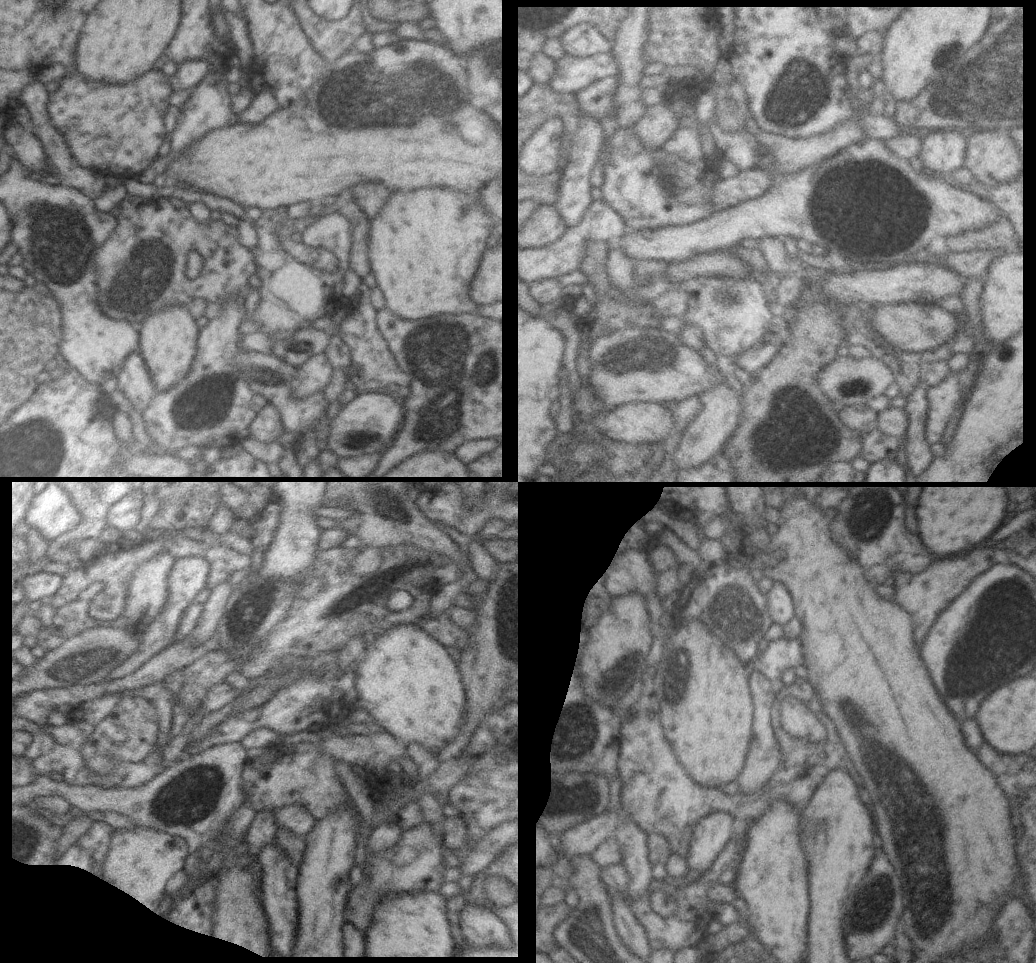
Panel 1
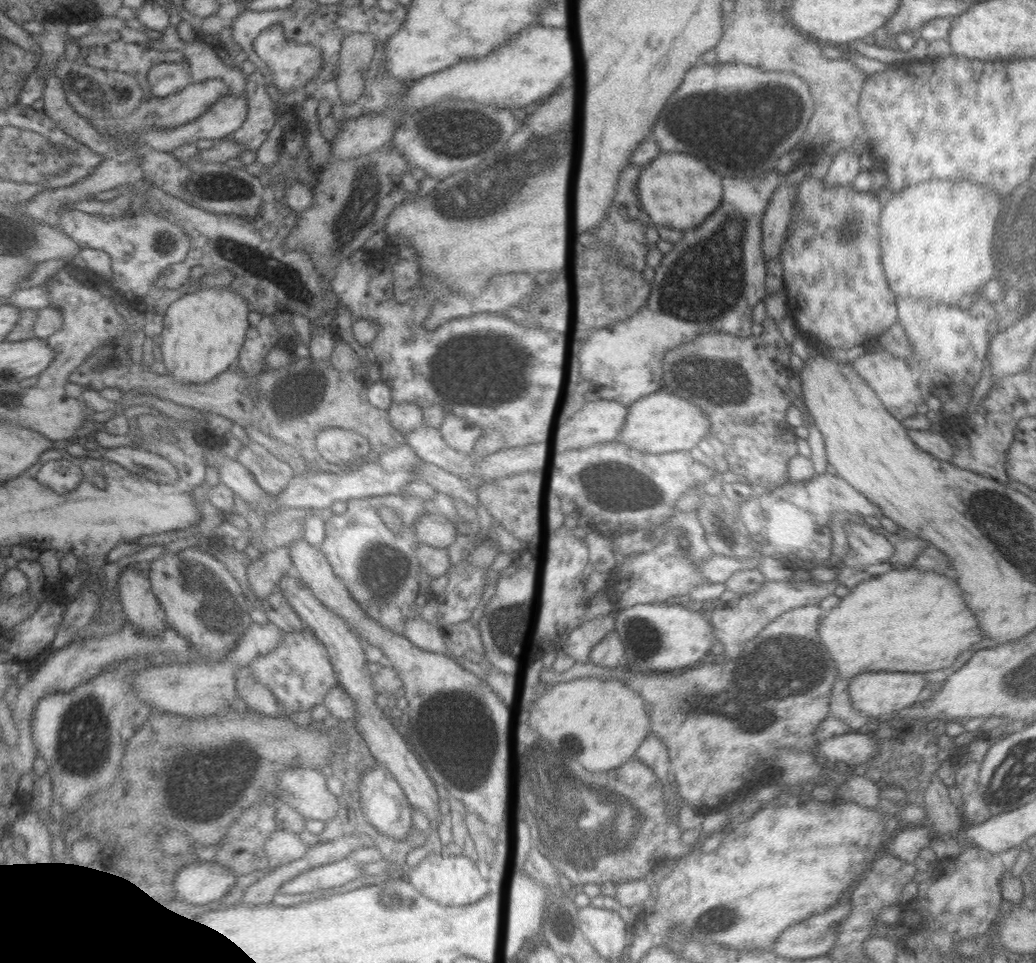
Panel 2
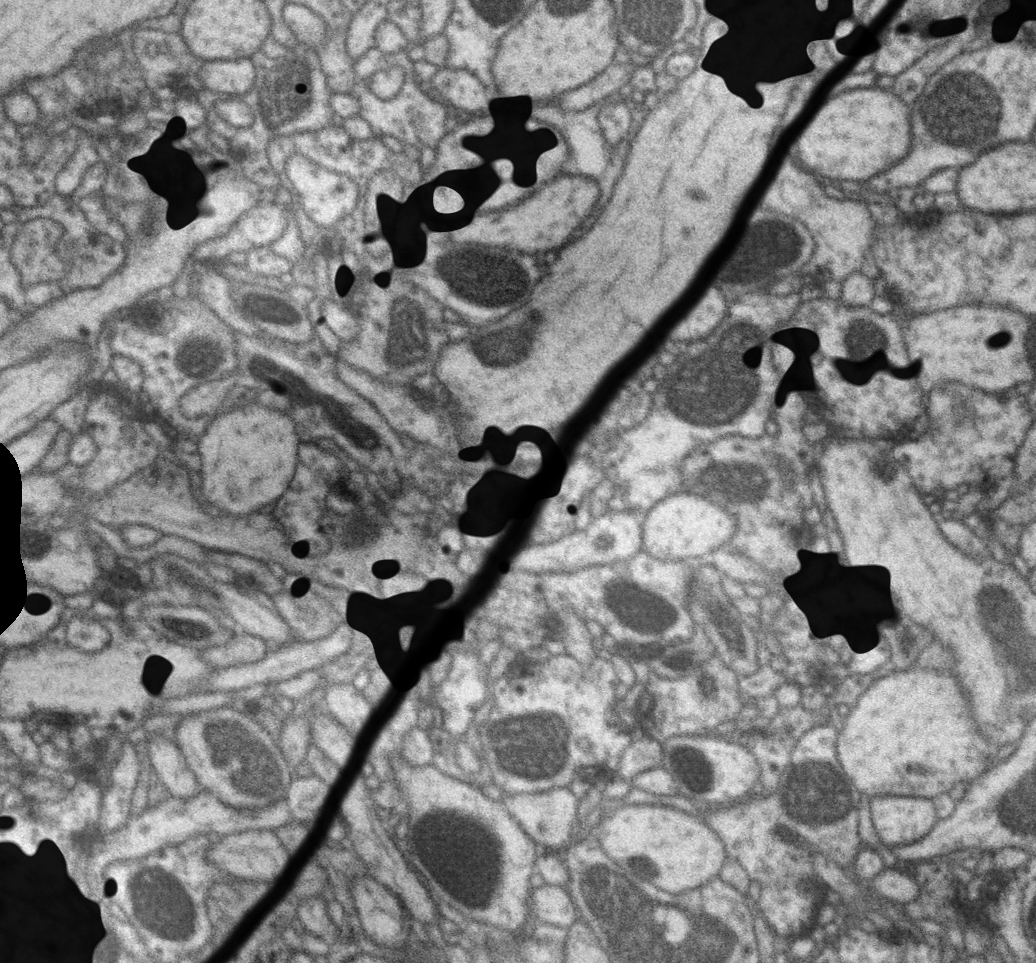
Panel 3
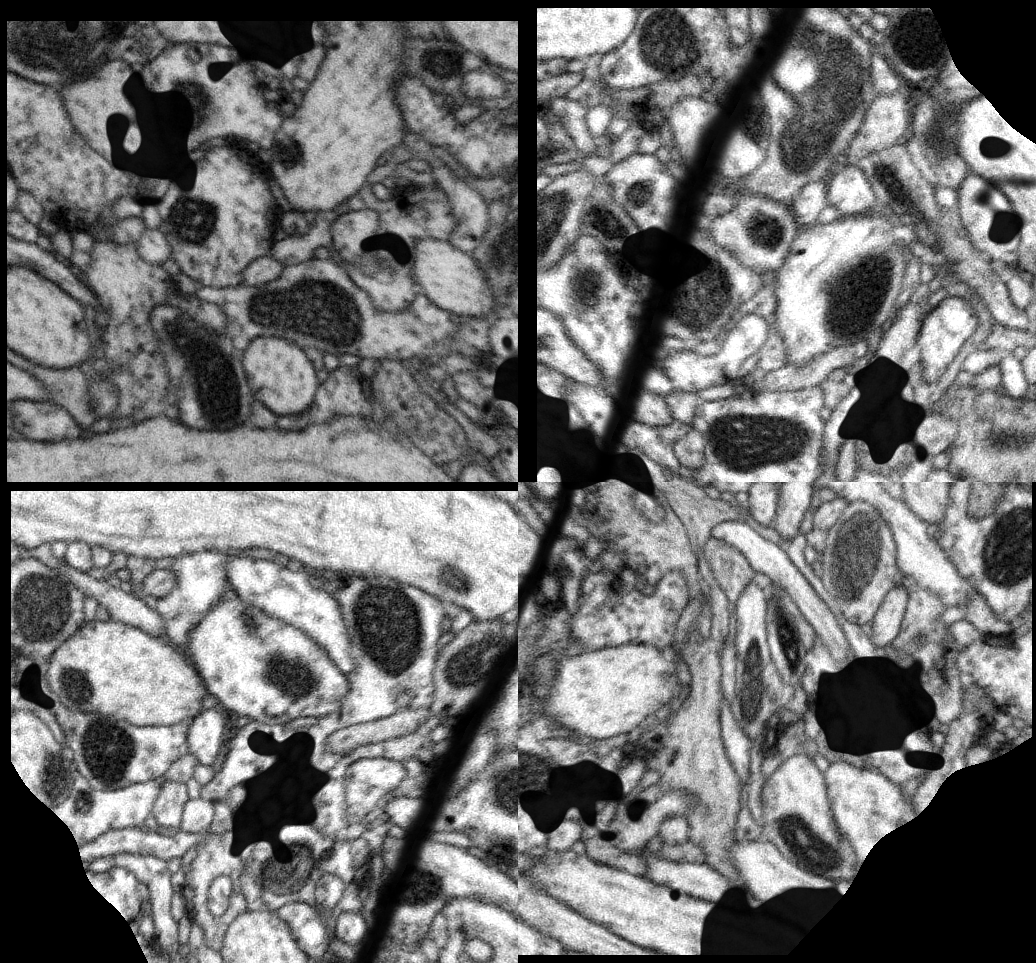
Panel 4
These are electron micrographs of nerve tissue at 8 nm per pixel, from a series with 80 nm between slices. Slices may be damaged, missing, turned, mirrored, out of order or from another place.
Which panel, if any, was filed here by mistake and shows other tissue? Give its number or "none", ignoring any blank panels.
none

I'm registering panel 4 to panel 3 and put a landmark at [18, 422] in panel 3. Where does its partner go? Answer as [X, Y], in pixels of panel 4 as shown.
[682, 906]

